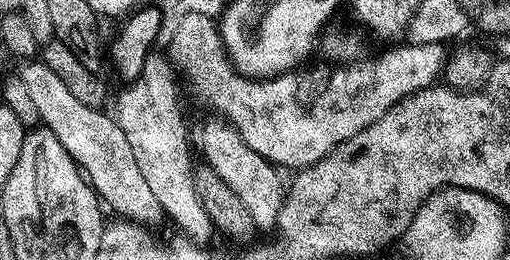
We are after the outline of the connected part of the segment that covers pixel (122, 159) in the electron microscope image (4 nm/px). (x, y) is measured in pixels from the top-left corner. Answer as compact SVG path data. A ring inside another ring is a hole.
M41 59L31 60L23 65L26 66L20 69L20 76L24 79L28 96L36 106L39 122L50 129L56 139L60 139L64 151L72 155L99 198L107 206L110 204L118 212L119 218L131 223L152 227L150 225L158 225L164 221L160 203L147 186L117 120L111 114L109 117L108 114L101 113L101 108L80 103L80 99L76 99L76 95L72 95L72 91L68 91L68 87L60 83L58 76L52 72L52 67L45 65Z

